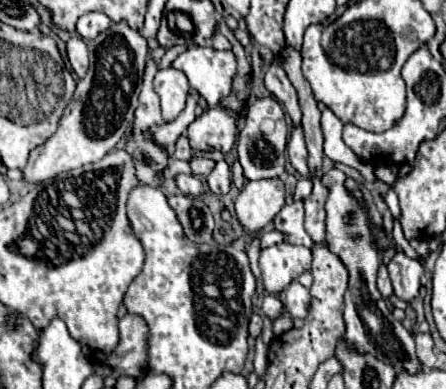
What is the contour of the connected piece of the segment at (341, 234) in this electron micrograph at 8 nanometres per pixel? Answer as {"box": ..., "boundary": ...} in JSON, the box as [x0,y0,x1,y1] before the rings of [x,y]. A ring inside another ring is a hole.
{"box":[321,169,421,373],"boundary":[[[329,169],[323,177],[321,183],[329,189],[329,197],[325,203],[327,211],[327,247],[333,251],[343,265],[349,271],[349,287],[345,291],[345,339],[355,345],[359,351],[367,351],[375,355],[377,359],[393,365],[397,371],[405,369],[409,373],[417,373],[421,363],[415,355],[415,341],[413,335],[401,325],[401,321],[393,319],[389,301],[383,299],[379,293],[375,279],[377,279],[377,269],[381,265],[381,257],[377,253],[377,247],[373,247],[373,237],[371,237],[371,227],[369,227],[369,215],[363,211],[363,207],[345,191],[345,179],[347,175],[339,169]]]}

